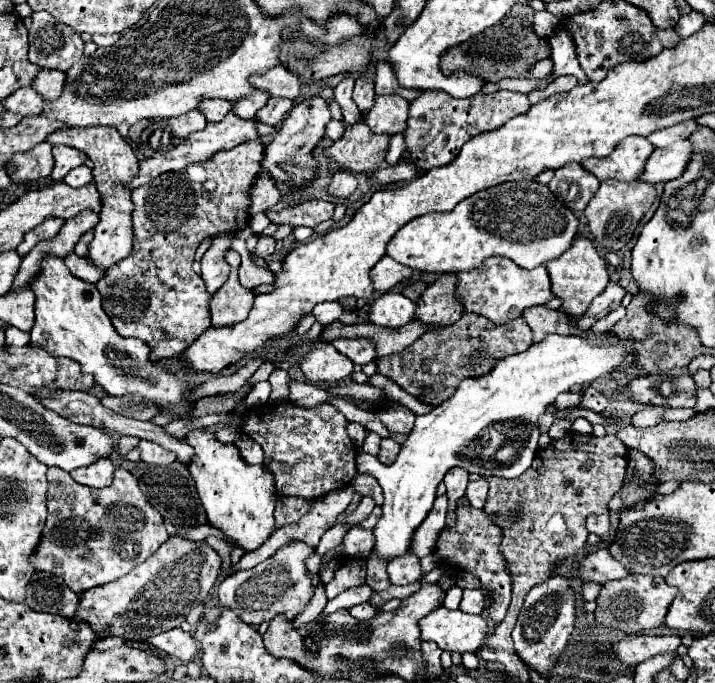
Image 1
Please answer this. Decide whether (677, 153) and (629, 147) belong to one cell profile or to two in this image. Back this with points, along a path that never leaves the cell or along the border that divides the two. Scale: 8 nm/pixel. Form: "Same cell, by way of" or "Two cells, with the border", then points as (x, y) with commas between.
Two cells, with the border (637, 181), (637, 177), (643, 172), (644, 166), (646, 165), (646, 162), (648, 161), (650, 154), (652, 154), (655, 148)

